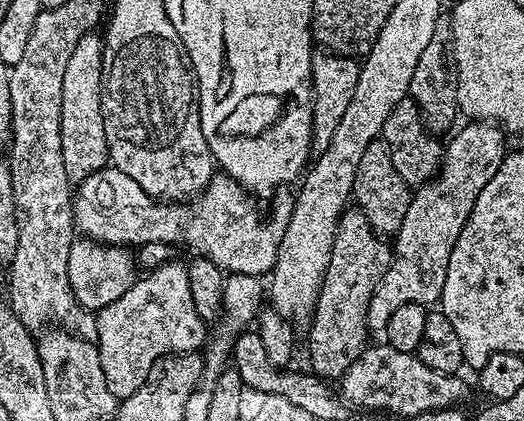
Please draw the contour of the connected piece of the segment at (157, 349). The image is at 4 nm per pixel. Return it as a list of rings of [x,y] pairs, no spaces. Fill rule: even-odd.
[[[165,261],[160,267],[149,270],[143,277],[137,278],[136,282],[133,283],[131,289],[125,293],[122,297],[118,297],[118,301],[113,303],[107,303],[99,313],[95,316],[94,322],[96,325],[96,337],[95,342],[100,348],[100,360],[102,361],[102,369],[106,373],[106,381],[110,385],[110,393],[116,395],[117,400],[125,399],[130,397],[136,392],[142,384],[147,383],[148,374],[150,369],[154,365],[154,361],[158,361],[164,355],[170,355],[173,353],[179,353],[182,351],[200,351],[203,348],[204,343],[204,328],[206,323],[200,318],[198,313],[195,311],[194,301],[191,300],[190,293],[190,281],[187,279],[187,269],[183,262],[172,263],[173,261]]]

